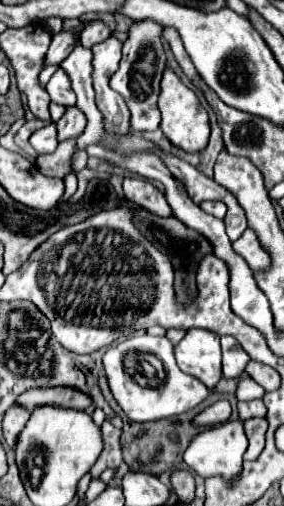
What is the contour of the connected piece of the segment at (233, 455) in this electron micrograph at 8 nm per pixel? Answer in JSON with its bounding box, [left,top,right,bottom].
[183,419,247,479]

